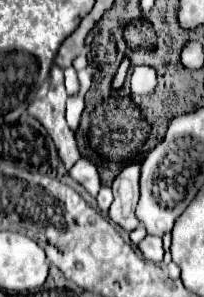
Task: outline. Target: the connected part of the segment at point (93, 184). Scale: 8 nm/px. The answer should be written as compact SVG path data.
M81 159L75 163L75 167L71 167L69 175L81 183L93 197L97 197L99 187L101 187L101 177L97 171L97 163L93 163L91 159Z

